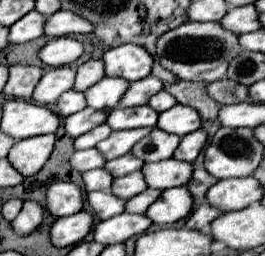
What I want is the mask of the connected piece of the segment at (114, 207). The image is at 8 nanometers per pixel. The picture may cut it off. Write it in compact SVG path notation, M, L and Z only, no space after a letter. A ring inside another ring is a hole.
M94 191L94 193L88 193L88 203L92 211L98 215L98 219L104 221L114 215L120 215L124 211L126 201L108 191Z

